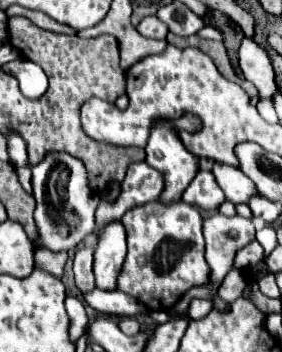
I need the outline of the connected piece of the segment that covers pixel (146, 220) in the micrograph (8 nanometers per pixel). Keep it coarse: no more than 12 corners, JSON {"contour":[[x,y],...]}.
{"contour":[[197,207],[129,209],[117,289],[149,311],[209,283]]}

